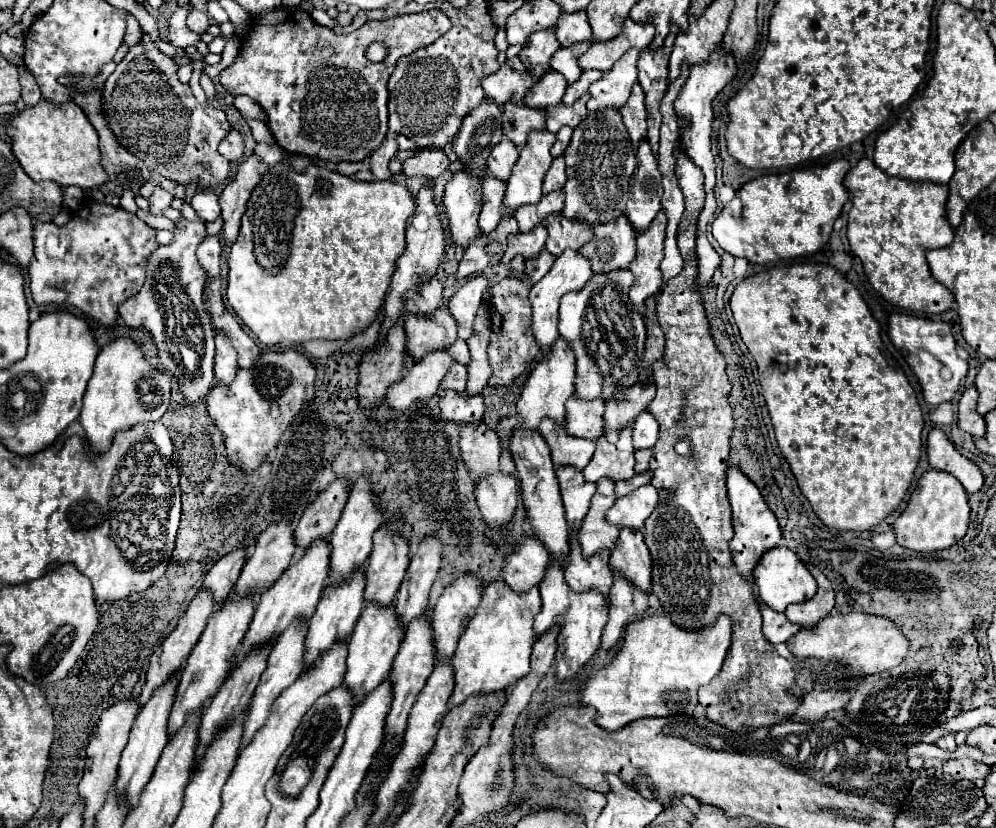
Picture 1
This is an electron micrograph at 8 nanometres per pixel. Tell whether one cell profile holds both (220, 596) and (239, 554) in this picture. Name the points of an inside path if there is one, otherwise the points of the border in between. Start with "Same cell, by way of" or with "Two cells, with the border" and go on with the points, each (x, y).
Same cell, by way of (216, 581)

